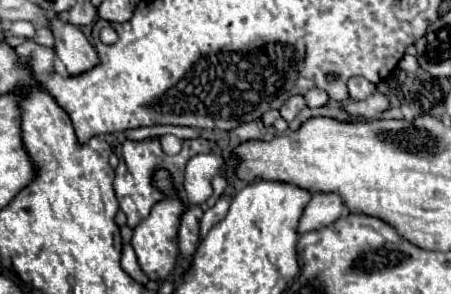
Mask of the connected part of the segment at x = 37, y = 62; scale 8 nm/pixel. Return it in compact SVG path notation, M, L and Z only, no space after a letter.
M26 40L24 44L16 46L22 64L30 64L36 78L46 80L54 72L54 48L46 48L36 44L34 40Z

